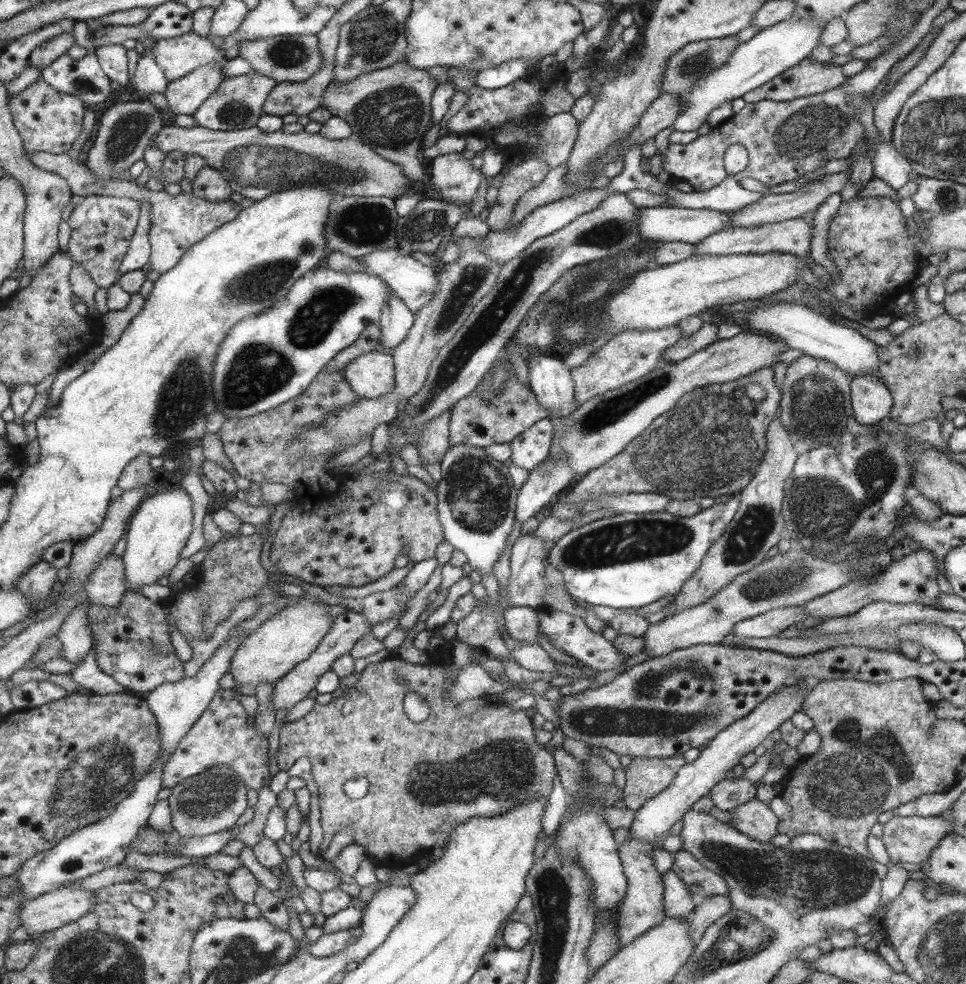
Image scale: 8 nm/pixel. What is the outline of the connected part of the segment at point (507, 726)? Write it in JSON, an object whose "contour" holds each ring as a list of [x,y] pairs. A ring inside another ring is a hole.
{"contour":[[[444,644],[436,654],[431,654],[429,661],[423,665],[410,663],[402,658],[400,659],[384,659],[377,660],[375,663],[370,663],[362,672],[360,679],[354,687],[349,687],[343,690],[342,696],[333,699],[327,704],[316,703],[313,709],[304,717],[286,723],[280,730],[279,747],[275,754],[276,762],[280,771],[288,771],[288,769],[302,756],[306,756],[310,760],[312,768],[312,780],[319,790],[319,806],[321,812],[321,826],[323,828],[324,838],[320,843],[319,849],[324,852],[328,845],[332,842],[332,837],[345,826],[352,826],[355,830],[354,840],[357,845],[363,846],[368,859],[375,861],[377,866],[387,866],[392,870],[398,870],[414,864],[417,861],[426,857],[431,848],[443,848],[449,842],[449,836],[462,823],[468,823],[470,819],[478,817],[497,817],[498,815],[513,810],[519,804],[529,802],[530,799],[540,797],[546,802],[553,790],[553,784],[558,774],[556,767],[556,758],[550,750],[546,749],[545,745],[536,742],[534,736],[534,726],[525,710],[513,710],[510,704],[498,700],[495,705],[488,705],[478,713],[464,716],[459,713],[459,705],[453,701],[453,698],[445,691],[446,682],[452,677],[452,660],[449,652],[448,644]],[[406,691],[414,691],[430,705],[431,713],[429,718],[418,724],[412,722],[406,716],[403,707],[403,698]],[[364,776],[370,780],[370,788],[368,794],[364,798],[354,799],[348,798],[344,794],[344,782],[350,778],[358,778]]]}

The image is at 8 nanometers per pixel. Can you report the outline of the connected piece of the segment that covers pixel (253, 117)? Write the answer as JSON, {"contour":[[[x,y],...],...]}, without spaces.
{"contour":[[[254,71],[226,78],[220,84],[220,88],[214,91],[193,114],[194,120],[196,124],[210,130],[229,131],[256,127],[258,119],[263,115],[264,103],[277,84],[272,77]]]}

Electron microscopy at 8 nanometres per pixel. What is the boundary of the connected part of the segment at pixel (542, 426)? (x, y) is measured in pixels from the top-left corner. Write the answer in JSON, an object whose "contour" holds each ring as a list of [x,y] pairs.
{"contour":[[[550,419],[534,424],[525,434],[509,443],[512,448],[512,464],[532,472],[549,457],[553,447],[553,433],[556,427]]]}

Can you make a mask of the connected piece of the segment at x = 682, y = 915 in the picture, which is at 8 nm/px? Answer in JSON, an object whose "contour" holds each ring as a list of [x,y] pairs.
{"contour":[[[672,869],[663,874],[662,880],[666,888],[664,897],[666,917],[686,921],[696,908],[692,902],[693,894],[690,894],[688,886],[676,873],[672,872]]]}

